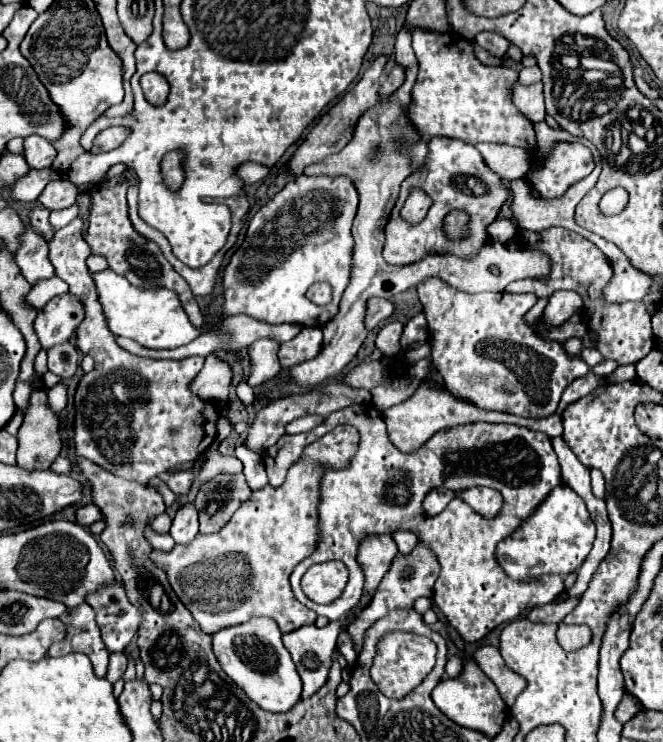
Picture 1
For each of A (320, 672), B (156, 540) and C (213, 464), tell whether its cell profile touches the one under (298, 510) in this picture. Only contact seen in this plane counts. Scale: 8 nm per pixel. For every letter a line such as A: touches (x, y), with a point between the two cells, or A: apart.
A: touches (298, 627)
B: touches (166, 550)
C: apart

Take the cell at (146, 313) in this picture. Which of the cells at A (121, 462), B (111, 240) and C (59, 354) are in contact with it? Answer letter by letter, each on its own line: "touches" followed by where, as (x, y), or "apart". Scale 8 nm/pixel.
A: touches (101, 306)
B: touches (161, 287)
C: apart

